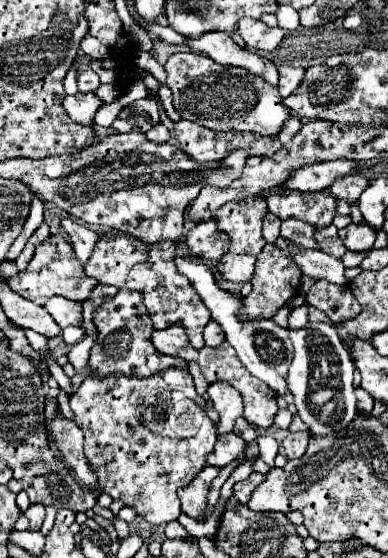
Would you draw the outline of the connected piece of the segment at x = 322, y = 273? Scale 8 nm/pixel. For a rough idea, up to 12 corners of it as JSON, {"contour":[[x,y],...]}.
{"contour":[[285,238],[275,242],[293,256],[303,274],[349,286],[341,258],[321,250],[293,252]]}

